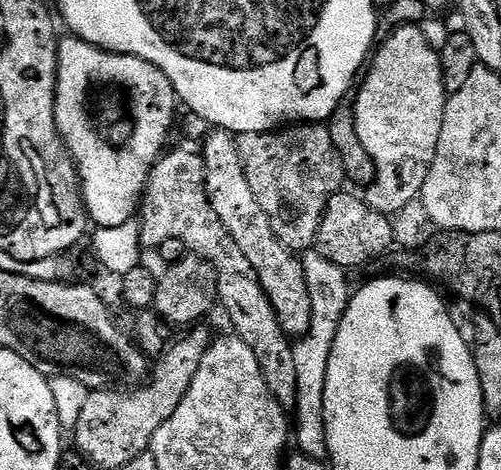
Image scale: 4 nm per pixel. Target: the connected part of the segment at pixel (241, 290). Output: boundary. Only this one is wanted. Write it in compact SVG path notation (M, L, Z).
M170 148L158 157L149 172L149 181L141 195L139 224L142 250L157 251L167 239L179 239L190 254L213 266L217 274L217 301L225 301L225 313L233 321L245 321L249 333L257 333L255 348L257 362L263 371L267 387L273 390L273 398L282 407L289 407L297 400L295 361L290 338L281 328L279 319L255 275L255 267L247 263L247 255L239 251L235 239L223 227L215 207L211 207L205 190L205 158L200 152Z

